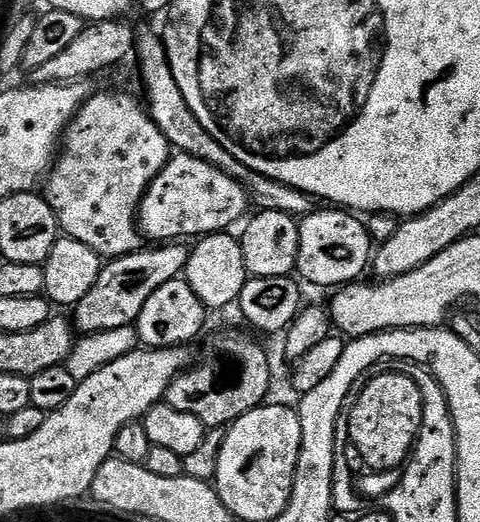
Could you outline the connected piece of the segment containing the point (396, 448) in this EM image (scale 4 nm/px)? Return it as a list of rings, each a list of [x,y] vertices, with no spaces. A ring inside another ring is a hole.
[[[386,376],[361,387],[352,421],[349,422],[350,444],[358,447],[360,453],[372,467],[386,468],[399,463],[400,459],[411,455],[422,422],[422,394],[418,384],[412,378]]]

